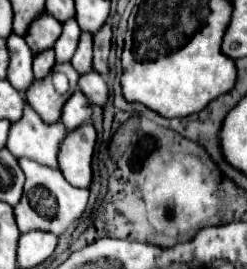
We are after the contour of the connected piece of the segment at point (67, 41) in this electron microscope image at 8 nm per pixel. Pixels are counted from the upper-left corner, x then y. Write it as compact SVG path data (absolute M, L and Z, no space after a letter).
M69 19L67 23L63 23L63 33L53 47L53 51L57 55L57 63L69 63L71 61L71 57L77 51L77 45L79 45L79 35L81 35L81 29L79 29L75 19Z

